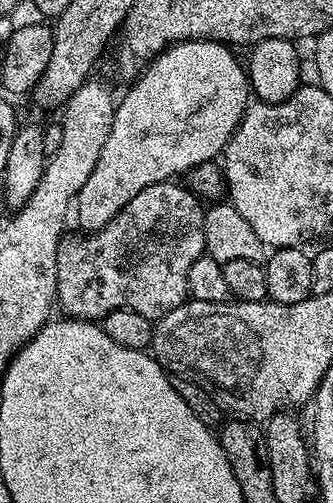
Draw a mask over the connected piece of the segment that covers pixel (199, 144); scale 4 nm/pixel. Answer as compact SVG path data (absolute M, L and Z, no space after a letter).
M179 41L164 49L153 58L135 80L128 86L125 98L116 102L111 123L111 135L99 151L99 163L95 171L77 192L75 217L83 228L96 231L105 228L131 199L142 196L160 181L173 181L180 175L188 174L199 163L207 163L220 158L225 145L233 138L237 124L243 119L245 110L251 104L249 74L246 66L237 62L230 46L220 41Z

